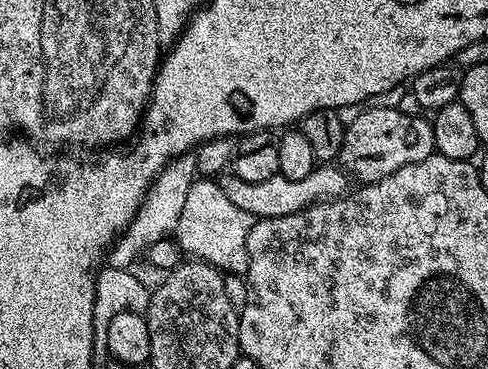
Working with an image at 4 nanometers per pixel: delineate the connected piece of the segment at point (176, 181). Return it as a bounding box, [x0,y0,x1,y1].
[106,152,198,269]

